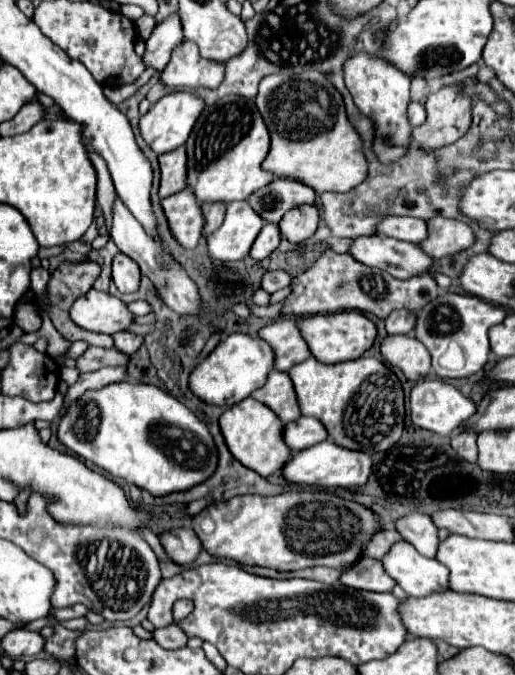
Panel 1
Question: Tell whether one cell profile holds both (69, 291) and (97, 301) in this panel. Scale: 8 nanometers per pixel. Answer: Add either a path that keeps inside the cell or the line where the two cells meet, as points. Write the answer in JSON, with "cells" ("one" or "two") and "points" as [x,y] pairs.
{"cells":"two","points":[[93,289],[89,290],[84,296],[81,296],[73,304],[73,307],[70,309],[70,319],[78,327],[84,328],[86,331],[112,335]]}

